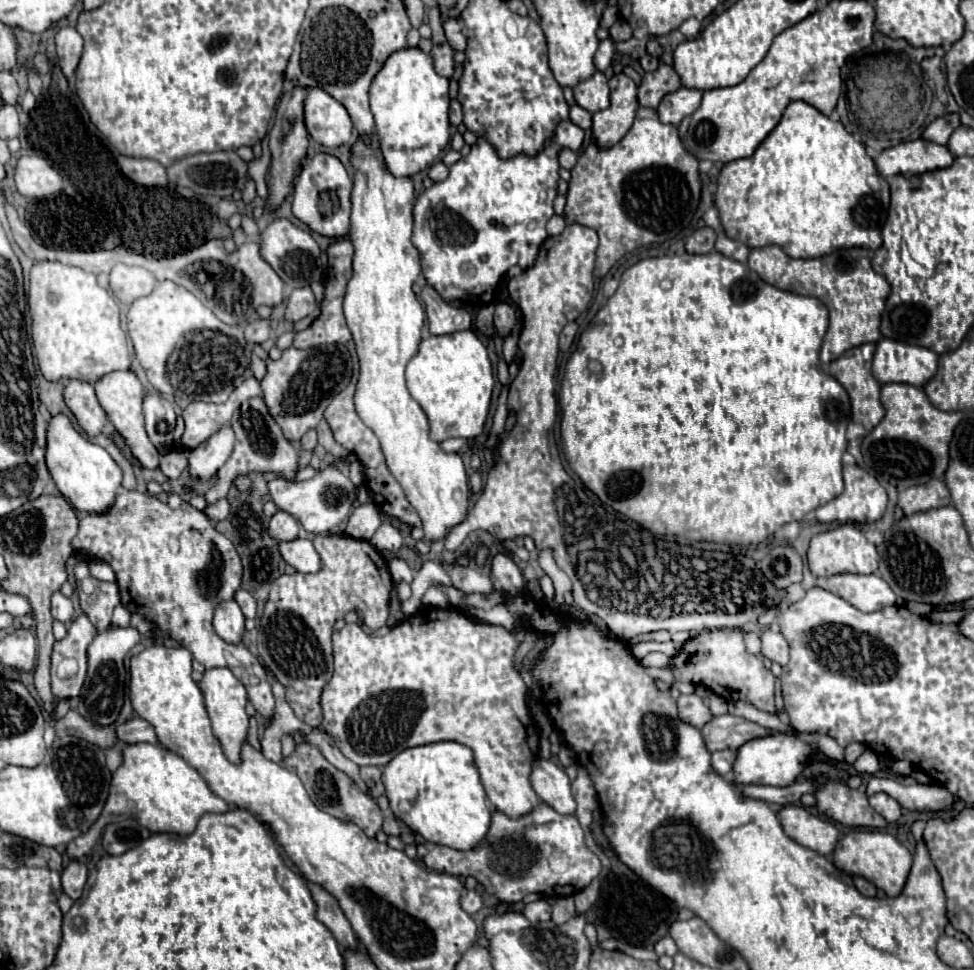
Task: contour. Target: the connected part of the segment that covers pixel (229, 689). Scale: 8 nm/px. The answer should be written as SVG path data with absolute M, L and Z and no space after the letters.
M213 667L213 669L205 669L203 679L199 681L199 689L203 693L205 699L205 707L213 725L213 735L221 741L225 755L229 757L229 761L237 763L239 761L239 751L241 745L247 741L247 727L249 727L249 717L245 713L245 705L247 705L247 693L245 687L241 685L241 681L233 675L231 669L225 667Z

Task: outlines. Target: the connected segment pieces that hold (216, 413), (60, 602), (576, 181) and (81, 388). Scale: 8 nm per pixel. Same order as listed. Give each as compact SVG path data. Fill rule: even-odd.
M245 381L237 387L225 403L205 403L193 401L183 409L185 431L181 435L181 445L187 449L195 449L203 441L207 441L221 425L229 425L233 411L239 407L239 399L249 399L261 395L261 387L257 381Z
M61 591L53 593L51 597L51 613L53 613L53 619L61 621L61 623L69 623L73 619L73 603L69 597L65 597Z
M639 107L637 117L629 133L611 147L599 147L595 139L583 149L577 159L577 165L571 169L567 205L565 205L565 223L585 225L599 233L599 249L597 249L597 265L593 276L601 279L607 271L619 261L625 253L633 251L637 245L663 243L673 239L683 227L687 227L699 207L701 199L701 177L699 177L699 161L693 157L683 145L679 137L679 129L675 125L665 125L659 121L655 109Z
M77 379L69 381L65 387L65 403L77 417L77 423L81 425L81 429L89 437L95 437L101 433L103 425L107 423L107 415L95 397L93 385Z

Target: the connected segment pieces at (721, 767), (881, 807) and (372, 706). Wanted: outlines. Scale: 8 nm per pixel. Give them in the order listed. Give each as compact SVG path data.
M735 749L715 751L715 753L713 753L713 759L711 759L711 765L713 765L713 769L715 769L719 775L729 777L729 775L731 775L731 771L733 771L735 757L737 757L737 751L735 751Z
M875 793L875 795L871 795L871 797L869 797L869 805L871 805L885 821L889 821L889 823L893 823L893 821L897 821L897 819L901 817L901 807L899 807L899 803L897 803L893 797L885 795L885 793Z
M421 609L415 615L411 615L411 619L401 621L399 625L395 625L391 629L391 633L387 633L385 637L371 637L367 635L361 625L357 623L349 623L343 629L333 633L333 657L335 657L335 673L329 679L329 683L325 685L323 693L321 693L321 709L323 709L323 721L321 721L321 729L325 733L329 733L335 741L335 745L341 749L341 753L345 757L349 757L353 763L357 765L377 765L383 767L387 765L397 753L401 753L403 749L409 747L417 747L417 745L427 745L427 743L437 743L439 739L453 739L457 743L467 745L473 751L473 759L481 777L481 783L485 787L485 793L491 801L493 807L497 807L499 811L503 811L509 817L521 817L525 813L529 813L539 797L535 795L535 791L529 785L529 773L531 773L531 763L533 763L533 755L537 755L537 731L531 723L529 711L527 711L527 687L521 679L521 675L513 669L513 655L517 651L519 643L515 641L513 633L505 627L497 627L497 625L489 625L489 623L479 623L473 621L471 617L467 617L465 613L459 613L455 609Z

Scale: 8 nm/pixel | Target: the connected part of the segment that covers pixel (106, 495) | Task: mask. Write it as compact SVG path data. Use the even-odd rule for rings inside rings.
M63 413L53 415L49 421L45 459L57 489L63 493L65 499L71 501L77 511L101 513L113 503L121 487L121 469L103 447L93 445L89 439L85 439Z

